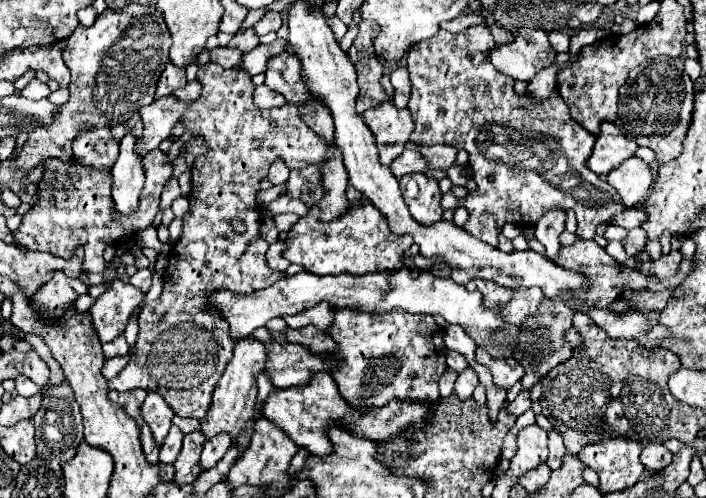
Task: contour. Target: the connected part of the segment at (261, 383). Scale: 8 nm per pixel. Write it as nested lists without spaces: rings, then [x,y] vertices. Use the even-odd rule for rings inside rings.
[[[265,370],[261,371],[257,376],[258,394],[256,402],[256,410],[254,412],[254,419],[261,417],[261,409],[264,405],[264,400],[268,397],[268,394],[274,389],[272,386],[270,377],[266,374]]]

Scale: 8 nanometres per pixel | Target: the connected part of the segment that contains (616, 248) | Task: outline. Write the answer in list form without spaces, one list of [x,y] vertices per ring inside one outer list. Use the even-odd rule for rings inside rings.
[[[609,241],[605,247],[606,252],[619,262],[625,263],[630,268],[635,268],[635,262],[632,257],[628,257],[622,244],[618,241]]]

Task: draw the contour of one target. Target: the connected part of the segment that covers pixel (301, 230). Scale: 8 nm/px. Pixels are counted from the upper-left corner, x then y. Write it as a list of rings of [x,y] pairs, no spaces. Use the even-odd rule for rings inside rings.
[[[348,188],[346,196],[352,208],[338,220],[324,224],[318,220],[318,208],[310,208],[308,214],[288,230],[286,252],[282,252],[282,256],[312,274],[374,274],[402,270],[404,252],[412,246],[410,236],[394,236],[386,220],[382,220],[382,214],[366,200],[364,194]]]

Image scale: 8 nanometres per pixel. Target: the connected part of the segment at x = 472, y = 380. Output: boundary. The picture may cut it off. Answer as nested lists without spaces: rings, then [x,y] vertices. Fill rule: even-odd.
[[[468,366],[464,372],[458,374],[458,380],[456,380],[456,384],[454,384],[454,392],[456,392],[456,396],[458,396],[460,400],[468,400],[478,384],[480,384],[480,382],[478,382],[478,374]]]

